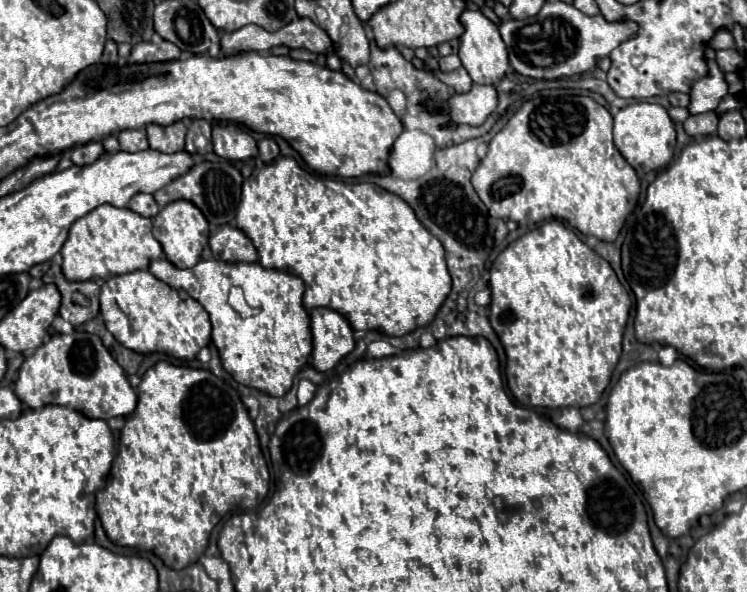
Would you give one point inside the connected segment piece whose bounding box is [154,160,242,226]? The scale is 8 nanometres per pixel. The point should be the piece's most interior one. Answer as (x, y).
(211, 186)

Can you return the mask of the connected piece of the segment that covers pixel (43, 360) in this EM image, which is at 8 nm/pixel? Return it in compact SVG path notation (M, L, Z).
M72 332L56 334L28 356L18 372L14 394L32 410L48 404L68 406L82 412L86 418L108 420L112 416L130 416L136 408L136 390L128 384L124 370L110 356L96 334Z

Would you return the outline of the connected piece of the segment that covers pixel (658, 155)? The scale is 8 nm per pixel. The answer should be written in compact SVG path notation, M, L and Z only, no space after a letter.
M650 102L630 104L618 110L618 114L614 116L614 146L640 176L664 168L670 164L674 156L674 146L676 146L674 122L670 120L666 108L660 104L650 104Z

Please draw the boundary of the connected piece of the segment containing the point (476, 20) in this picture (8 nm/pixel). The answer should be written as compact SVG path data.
M466 10L460 20L466 28L466 32L460 36L460 52L458 52L462 66L468 70L470 78L476 84L494 84L496 86L498 82L504 80L506 72L510 70L508 50L498 32L498 26L494 22L490 22L482 12L476 12L476 10Z

